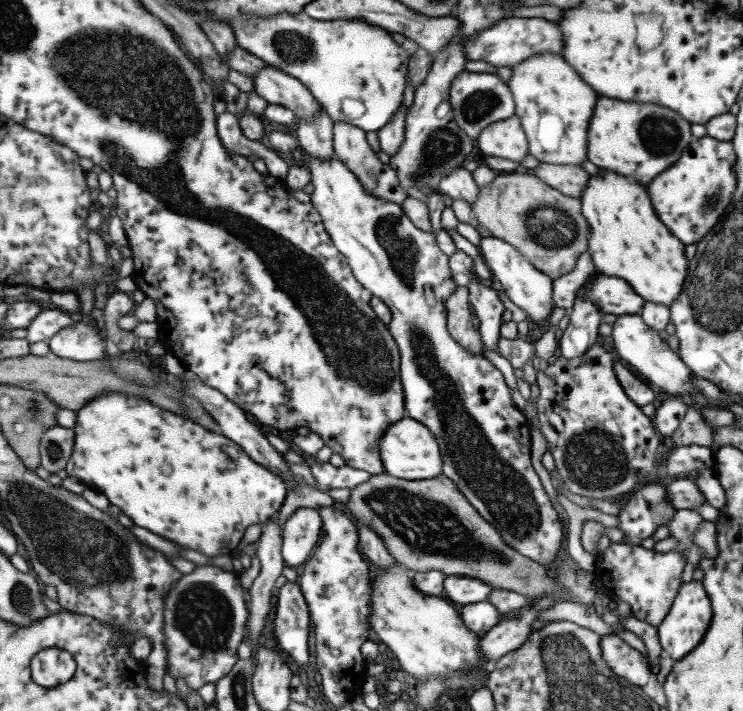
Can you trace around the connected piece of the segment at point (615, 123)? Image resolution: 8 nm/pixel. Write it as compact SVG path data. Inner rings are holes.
M597 98L587 126L587 160L599 170L603 168L603 172L619 174L627 182L639 182L641 186L647 186L657 174L675 164L693 142L687 120L653 104Z

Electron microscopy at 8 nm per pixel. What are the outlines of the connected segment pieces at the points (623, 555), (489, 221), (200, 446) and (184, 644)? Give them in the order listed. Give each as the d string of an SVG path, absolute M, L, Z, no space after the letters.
M609 544L605 552L595 554L595 568L591 576L593 576L595 590L619 602L629 604L631 614L639 622L647 622L657 628L667 616L667 612L671 610L671 604L679 592L681 586L679 576L683 574L685 564L687 562L677 550L661 554L655 550L645 550L641 546L627 548L625 544Z
M497 172L489 186L479 188L479 202L473 204L473 212L475 218L479 218L479 224L487 228L493 238L511 244L549 278L569 274L589 246L589 228L581 214L579 198L559 194L529 172Z
M107 392L97 396L91 404L79 410L75 432L75 452L67 466L69 476L75 476L87 488L105 492L111 504L119 506L123 514L133 520L137 518L137 526L207 556L231 554L231 550L235 550L245 538L247 528L253 524L265 528L271 518L279 514L279 508L289 492L283 476L255 462L243 448L239 448L239 444L237 460L233 460L233 456L225 452L227 436L209 432L203 424L139 396L123 392Z
M197 566L195 572L185 574L175 586L169 590L165 600L165 636L167 636L167 648L169 648L169 674L175 678L185 678L185 682L199 690L203 684L219 684L225 676L229 676L235 666L241 662L237 656L237 650L243 642L243 630L251 616L249 600L243 596L243 586L239 580L239 574L225 572L219 566Z

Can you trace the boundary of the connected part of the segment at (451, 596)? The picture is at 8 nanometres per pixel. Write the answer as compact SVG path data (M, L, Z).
M447 576L445 580L445 594L447 600L457 604L459 608L471 606L477 602L487 602L487 596L491 594L489 586L475 578L463 578L463 576Z

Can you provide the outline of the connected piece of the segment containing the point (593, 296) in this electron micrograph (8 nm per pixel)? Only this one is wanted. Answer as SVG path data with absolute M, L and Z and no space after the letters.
M599 274L597 280L587 286L585 300L595 302L603 316L613 314L617 318L637 314L645 304L645 300L631 288L631 284L627 284L627 280L605 274Z

